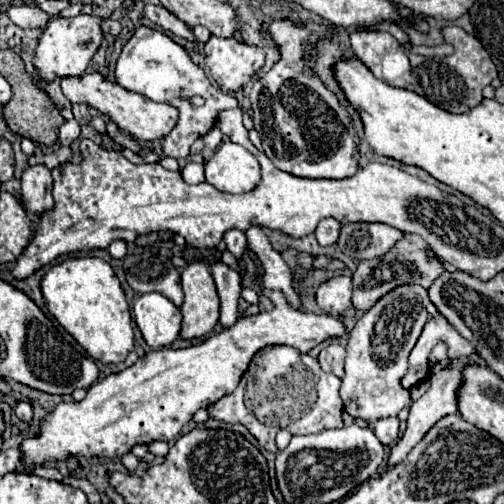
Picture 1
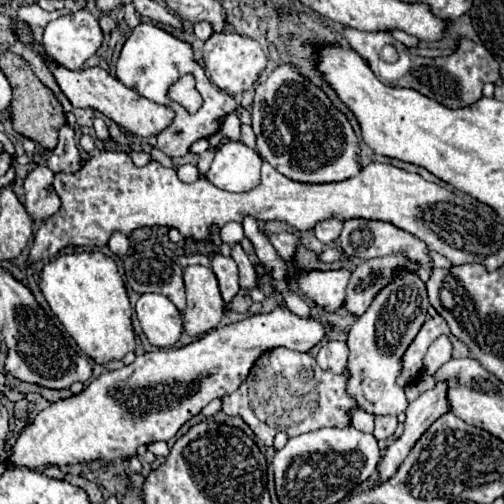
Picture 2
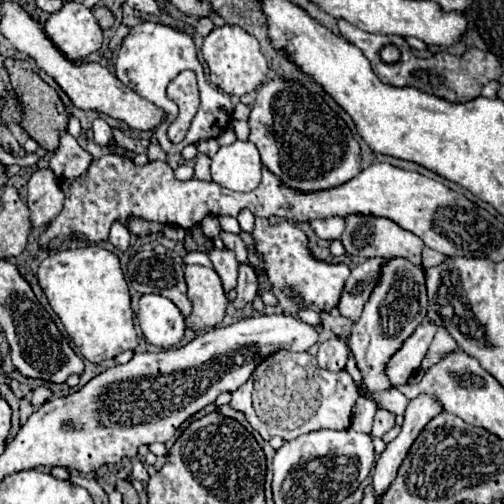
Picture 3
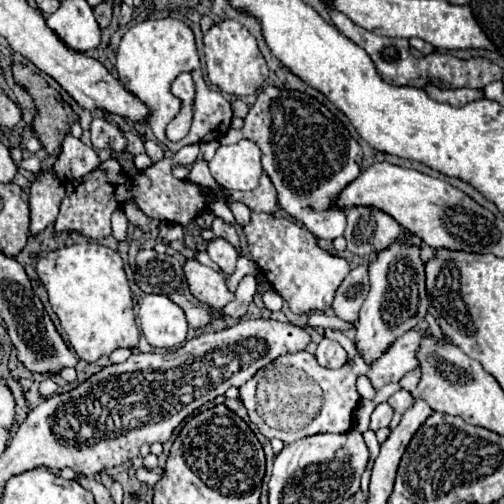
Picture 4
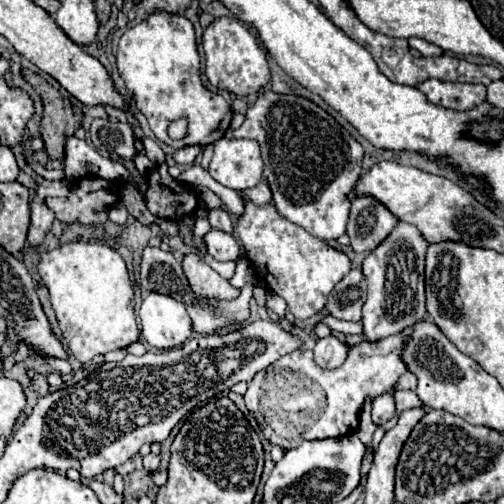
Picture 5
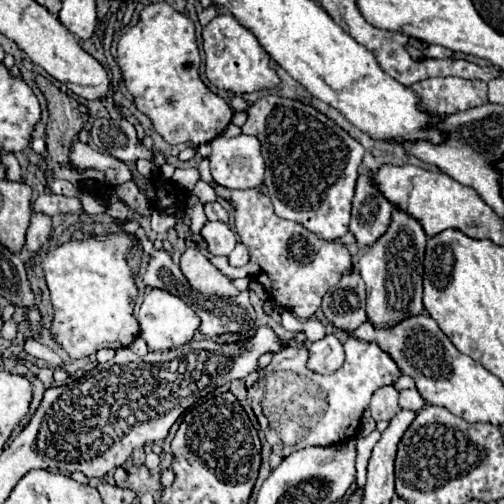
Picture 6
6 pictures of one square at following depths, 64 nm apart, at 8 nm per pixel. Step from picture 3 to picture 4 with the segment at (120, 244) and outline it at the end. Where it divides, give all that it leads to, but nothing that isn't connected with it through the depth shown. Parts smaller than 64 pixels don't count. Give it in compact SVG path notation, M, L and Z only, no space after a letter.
M116 210L112 214L112 234L116 240L126 240L127 239L127 229L128 229L128 218L126 214L120 210Z

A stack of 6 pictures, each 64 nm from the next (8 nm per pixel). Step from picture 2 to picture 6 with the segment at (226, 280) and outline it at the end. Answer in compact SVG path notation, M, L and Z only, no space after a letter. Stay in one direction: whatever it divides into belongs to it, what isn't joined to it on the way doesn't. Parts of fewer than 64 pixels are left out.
M206 220L200 232L208 242L208 250L216 256L228 256L228 252L232 252L232 248L236 246L236 234L226 222Z

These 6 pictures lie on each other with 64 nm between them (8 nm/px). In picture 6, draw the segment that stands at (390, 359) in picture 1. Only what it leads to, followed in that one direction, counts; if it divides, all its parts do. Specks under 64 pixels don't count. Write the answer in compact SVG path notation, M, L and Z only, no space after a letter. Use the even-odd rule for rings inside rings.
M392 206L392 220L384 236L376 240L374 246L366 250L366 254L358 262L358 272L366 282L366 312L368 320L376 326L392 326L412 314L422 314L422 274L424 274L424 248L426 248L426 232L422 224L408 216L408 212ZM402 390L402 394L400 394L400 408L418 412L424 406L426 406L426 400L420 396L418 390Z

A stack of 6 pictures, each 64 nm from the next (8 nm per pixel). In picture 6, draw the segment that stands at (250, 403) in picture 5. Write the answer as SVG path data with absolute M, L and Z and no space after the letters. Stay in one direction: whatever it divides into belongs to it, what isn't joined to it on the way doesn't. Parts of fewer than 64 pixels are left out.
M348 336L344 342L344 352L346 360L342 368L336 374L320 376L306 368L306 348L286 346L272 358L260 378L249 388L248 400L252 410L253 405L259 403L268 426L272 428L272 436L266 436L272 452L278 452L284 458L300 448L332 446L354 438L372 392L384 384L394 384L402 374L396 362L374 342Z

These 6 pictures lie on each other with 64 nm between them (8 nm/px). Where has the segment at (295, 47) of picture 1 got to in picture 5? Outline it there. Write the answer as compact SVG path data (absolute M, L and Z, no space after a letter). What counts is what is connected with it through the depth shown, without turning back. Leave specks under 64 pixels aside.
M266 90L262 96L258 96L258 100L248 108L246 112L246 120L244 124L238 128L238 130L228 130L226 134L228 138L256 138L258 144L260 144L260 150L262 150L262 158L264 158L264 178L272 190L272 200L274 200L274 206L278 210L280 216L284 216L286 220L302 226L304 230L308 230L312 236L320 238L320 240L336 240L340 238L344 232L346 232L346 224L348 224L348 212L350 212L350 192L352 188L356 186L360 174L362 174L362 156L364 156L364 148L326 112L322 110L320 106L312 104L310 100L306 98L300 98L300 96L286 96L286 94L276 94L276 92L270 92Z

